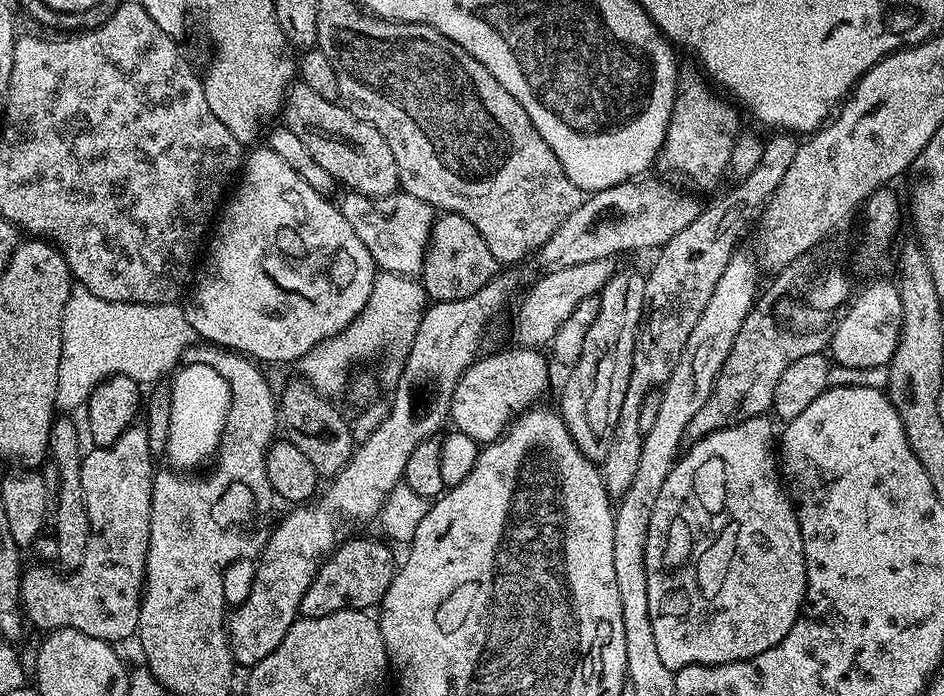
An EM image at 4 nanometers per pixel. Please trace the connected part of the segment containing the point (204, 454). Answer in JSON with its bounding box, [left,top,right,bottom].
[166,363,232,470]

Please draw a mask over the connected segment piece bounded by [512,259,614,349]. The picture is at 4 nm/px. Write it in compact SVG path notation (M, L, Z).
M611 259L581 262L578 266L566 266L566 270L554 270L543 273L540 281L525 294L516 308L516 325L512 328L512 336L521 348L539 348L551 345L554 334L566 317L582 302L582 298L590 298L601 292L604 284L611 278L614 265Z

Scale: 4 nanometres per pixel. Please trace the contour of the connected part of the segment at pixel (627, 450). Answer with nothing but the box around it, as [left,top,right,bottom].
[599,134,797,497]

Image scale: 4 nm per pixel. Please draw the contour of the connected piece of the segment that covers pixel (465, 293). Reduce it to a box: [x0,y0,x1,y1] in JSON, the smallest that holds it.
[422,212,497,301]

